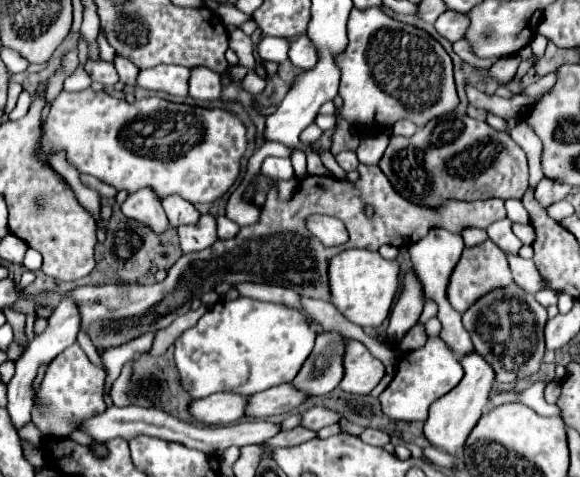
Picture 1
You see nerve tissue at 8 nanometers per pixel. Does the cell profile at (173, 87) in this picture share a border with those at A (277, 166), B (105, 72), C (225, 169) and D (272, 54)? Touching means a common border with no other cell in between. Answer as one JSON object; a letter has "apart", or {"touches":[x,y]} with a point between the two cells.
{"A":"apart","B":"apart","C":{"touches":[162,97]},"D":"apart"}

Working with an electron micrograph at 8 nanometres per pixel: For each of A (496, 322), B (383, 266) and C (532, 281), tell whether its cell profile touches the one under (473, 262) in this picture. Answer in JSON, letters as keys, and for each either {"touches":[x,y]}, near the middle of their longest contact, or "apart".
{"A":{"touches":[486,293]},"B":"apart","C":{"touches":[510,268]}}

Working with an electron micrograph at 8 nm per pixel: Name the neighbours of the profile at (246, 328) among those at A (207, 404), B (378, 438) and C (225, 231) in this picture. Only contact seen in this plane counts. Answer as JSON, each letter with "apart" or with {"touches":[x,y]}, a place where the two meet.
{"A":{"touches":[220,391]},"B":"apart","C":"apart"}

